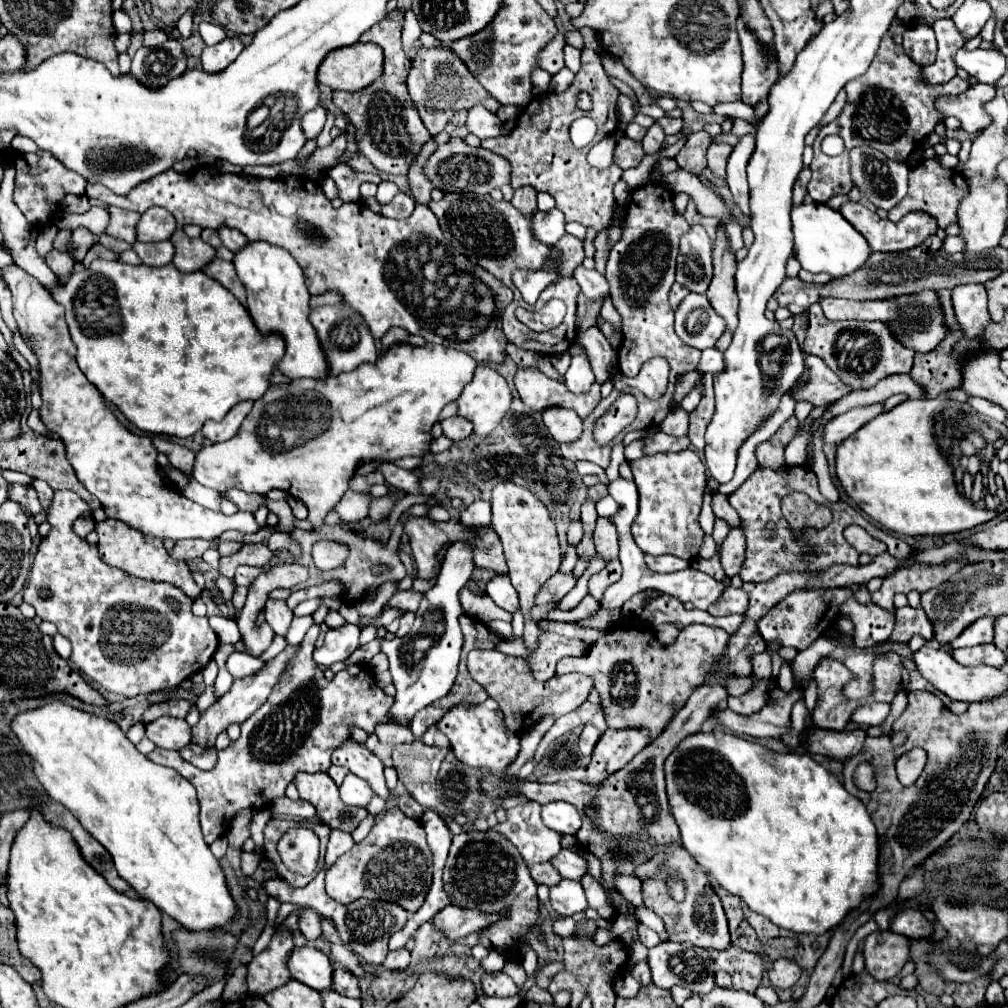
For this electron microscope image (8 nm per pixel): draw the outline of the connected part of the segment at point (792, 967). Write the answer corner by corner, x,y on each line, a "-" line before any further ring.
786,959
774,961
768,969
768,979
772,987
778,987
778,989
792,989
800,981
800,975
802,975
802,969
794,961
786,961

